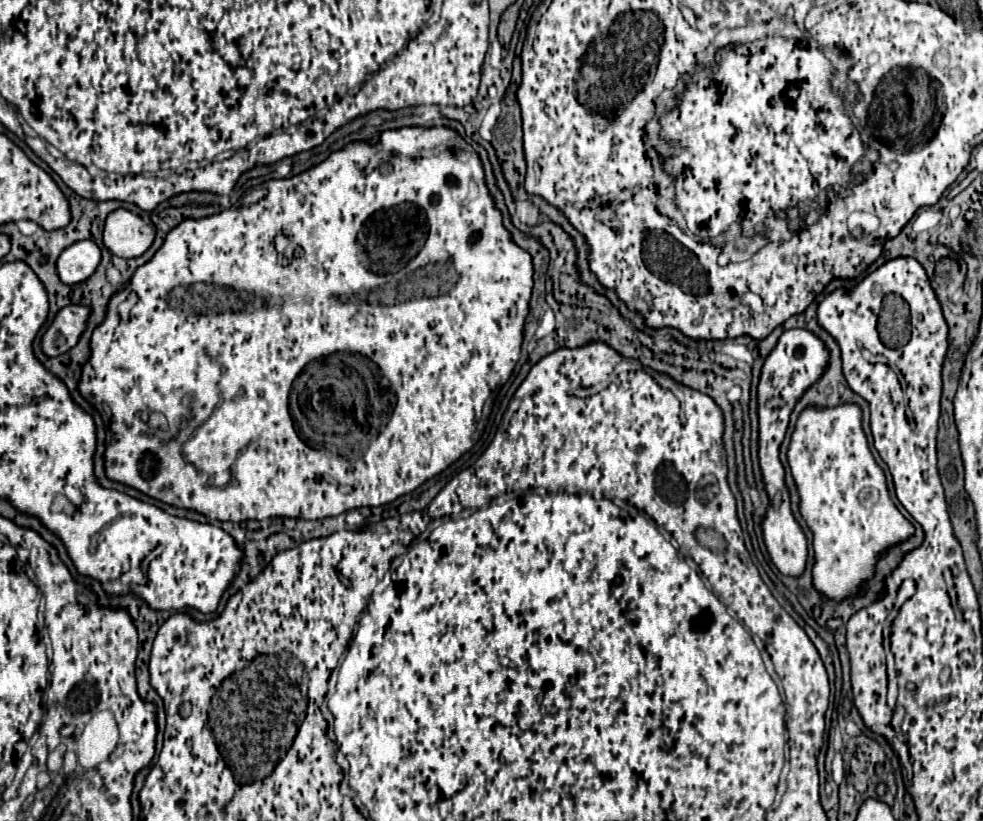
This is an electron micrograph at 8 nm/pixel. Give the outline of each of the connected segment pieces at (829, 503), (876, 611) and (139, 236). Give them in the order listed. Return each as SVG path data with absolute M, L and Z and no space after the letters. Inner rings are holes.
M846 402L834 408L828 406L808 406L800 412L790 446L788 446L788 464L792 478L800 496L800 514L812 530L814 546L814 566L812 566L812 584L826 600L842 602L848 598L864 596L864 586L876 574L876 562L892 546L914 536L914 526L908 522L896 504L890 498L886 486L886 474L878 466L876 458L870 452L866 434L862 430L862 408L854 402Z
M892 574L890 578L888 578L888 582L886 582L886 592L884 592L884 600L882 602L876 602L876 604L872 604L872 606L868 606L868 608L864 608L864 610L860 610L860 612L856 612L850 620L846 623L846 648L848 650L848 654L850 654L850 666L851 666L851 686L852 686L852 692L854 692L854 704L856 704L856 708L858 708L858 712L860 712L860 716L862 716L862 720L864 720L864 724L872 730L872 732L876 732L876 734L882 734L882 736L894 736L894 728L890 726L890 718L888 718L888 712L890 712L890 708L888 708L888 702L887 702L887 669L886 669L886 655L884 652L884 646L882 646L882 624L884 624L884 620L886 620L886 616L888 616L888 612L892 610L893 604L895 601L895 597L897 594L897 591L899 589L899 586L901 585L901 582L903 580L900 580L900 584L896 584L896 576Z
M118 208L108 214L104 224L104 246L122 258L142 256L154 242L156 228L152 222L144 222L138 214Z

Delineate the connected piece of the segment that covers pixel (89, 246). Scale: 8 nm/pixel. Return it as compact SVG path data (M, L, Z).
M80 240L68 246L56 262L58 276L64 284L84 282L100 262L100 248L92 240Z

